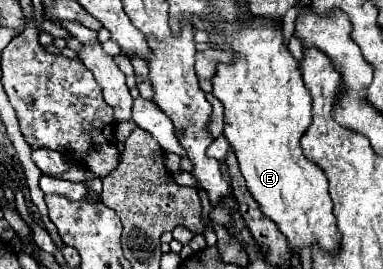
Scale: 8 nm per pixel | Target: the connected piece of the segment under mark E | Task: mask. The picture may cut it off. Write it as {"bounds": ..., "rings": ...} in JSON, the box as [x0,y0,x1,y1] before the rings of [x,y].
{"bounds":[213,18,339,252],"rings":[[[253,18],[253,24],[241,32],[225,32],[231,38],[221,42],[215,40],[217,48],[235,50],[241,54],[231,66],[219,66],[213,78],[213,94],[225,106],[225,138],[229,140],[241,172],[245,176],[247,188],[253,198],[259,202],[261,212],[269,216],[281,232],[287,236],[293,250],[301,250],[301,246],[319,244],[327,252],[333,252],[339,244],[337,222],[333,216],[333,202],[327,192],[327,178],[311,160],[307,160],[301,152],[299,140],[307,132],[311,124],[311,96],[303,86],[303,78],[299,72],[297,62],[289,54],[287,46],[283,44],[283,34],[265,18]]]}

